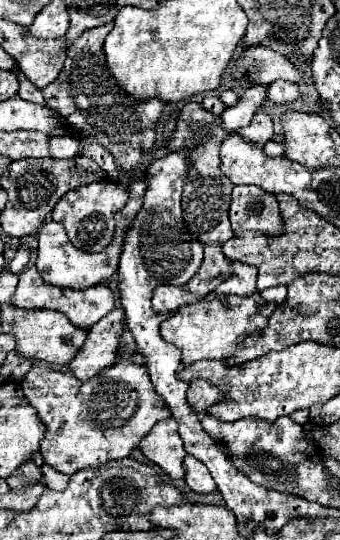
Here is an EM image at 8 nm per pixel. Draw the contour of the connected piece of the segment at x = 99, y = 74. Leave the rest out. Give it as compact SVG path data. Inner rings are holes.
M107 23L79 35L79 39L67 47L63 71L55 83L43 89L43 97L51 109L59 111L71 123L75 137L95 137L125 171L131 171L153 151L163 101L135 101L135 97L123 93L123 89L115 85L115 77L107 73L103 53L103 41L111 29L113 23Z

